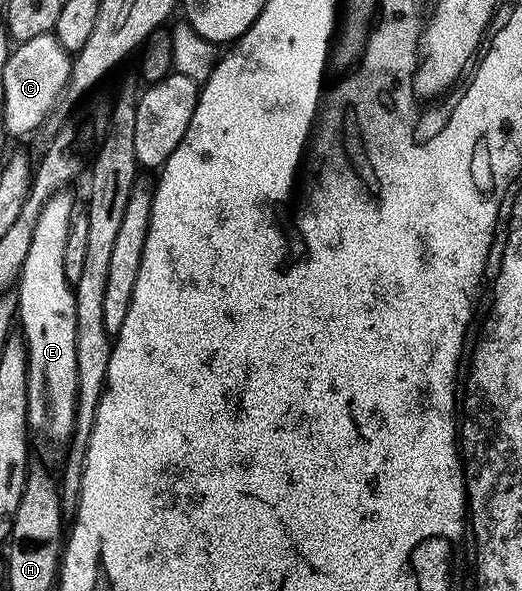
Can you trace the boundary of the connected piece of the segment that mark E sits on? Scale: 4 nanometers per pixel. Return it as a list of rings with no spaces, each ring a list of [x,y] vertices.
[[[59,192],[47,199],[32,232],[32,244],[28,244],[28,256],[24,256],[22,273],[16,281],[17,321],[22,321],[20,333],[26,341],[28,356],[28,410],[26,424],[31,431],[43,434],[50,442],[69,443],[74,432],[76,400],[78,399],[78,373],[76,372],[76,304],[74,288],[64,276],[64,244],[68,240],[70,219],[76,213],[69,193]]]

